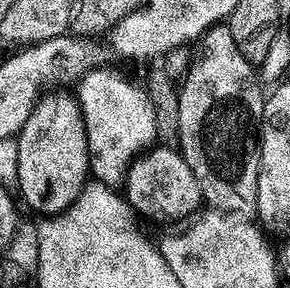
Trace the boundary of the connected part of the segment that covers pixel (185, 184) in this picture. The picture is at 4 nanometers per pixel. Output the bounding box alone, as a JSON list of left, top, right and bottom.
[126,148,202,222]

